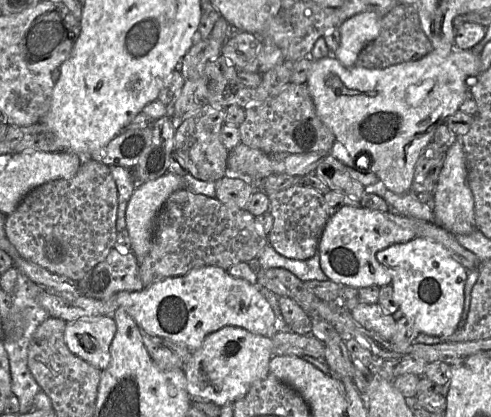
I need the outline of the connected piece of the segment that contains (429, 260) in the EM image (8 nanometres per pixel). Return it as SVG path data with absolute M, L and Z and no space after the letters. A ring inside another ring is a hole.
M416 236L408 242L392 244L378 251L376 259L391 276L399 309L419 332L445 337L458 329L464 308L464 286L468 271L443 245Z

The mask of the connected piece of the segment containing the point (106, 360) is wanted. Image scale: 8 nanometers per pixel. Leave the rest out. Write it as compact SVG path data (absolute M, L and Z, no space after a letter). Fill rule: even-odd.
M112 316L84 317L67 323L65 343L73 354L103 371L111 362L110 346L115 334Z

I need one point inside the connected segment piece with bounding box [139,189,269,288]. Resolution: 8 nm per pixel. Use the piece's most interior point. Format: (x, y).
(192, 230)

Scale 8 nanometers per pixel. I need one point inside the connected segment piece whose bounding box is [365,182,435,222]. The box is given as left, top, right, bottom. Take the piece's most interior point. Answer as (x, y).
(407, 204)

